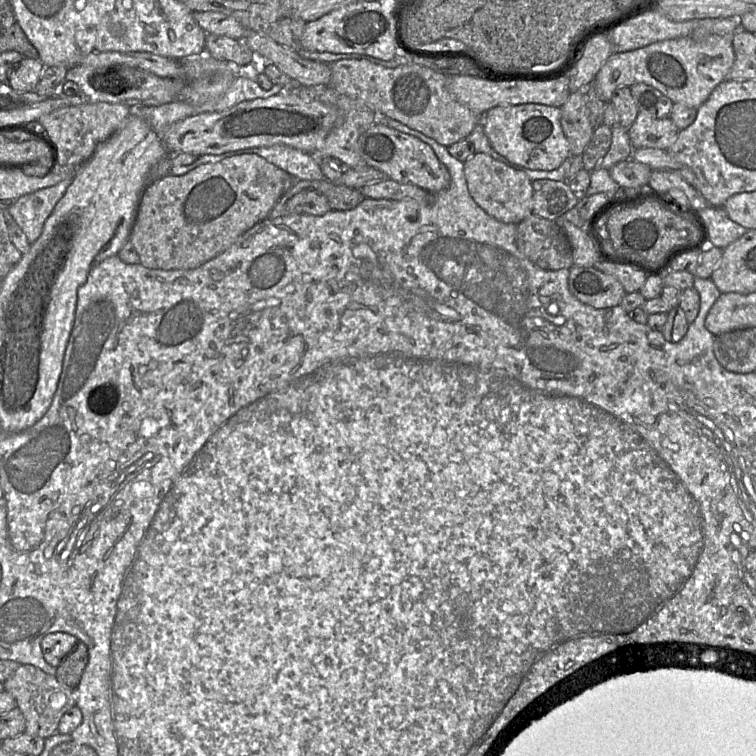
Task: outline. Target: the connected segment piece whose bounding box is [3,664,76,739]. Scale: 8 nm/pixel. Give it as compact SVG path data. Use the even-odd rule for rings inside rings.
M21 664L4 682L4 691L11 694L17 702L25 718L25 733L43 739L58 733L58 725L62 716L76 706L74 689L62 685L54 675L43 672L30 664Z

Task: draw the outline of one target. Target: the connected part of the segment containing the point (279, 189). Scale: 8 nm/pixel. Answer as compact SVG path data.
M235 153L218 162L201 164L189 172L148 183L141 194L129 240L140 264L151 269L193 269L226 250L244 232L265 219L296 180L253 153Z

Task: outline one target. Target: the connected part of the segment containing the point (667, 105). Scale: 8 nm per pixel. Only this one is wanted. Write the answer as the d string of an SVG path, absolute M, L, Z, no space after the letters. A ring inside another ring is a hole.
M644 83L634 84L630 89L640 113L656 119L670 117L674 103L663 93Z

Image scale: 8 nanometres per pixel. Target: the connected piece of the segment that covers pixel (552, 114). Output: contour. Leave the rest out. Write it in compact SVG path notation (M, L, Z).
M543 104L497 106L481 118L492 148L509 161L530 170L551 171L570 156L569 142L561 126L561 109Z

